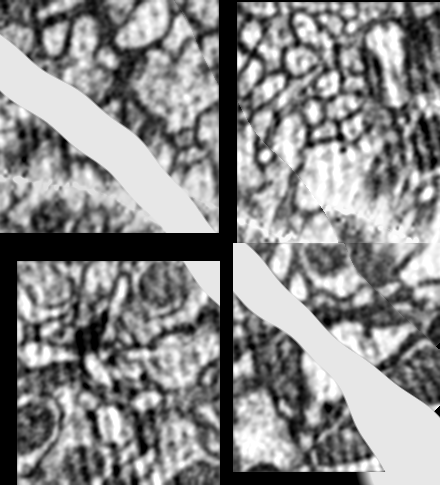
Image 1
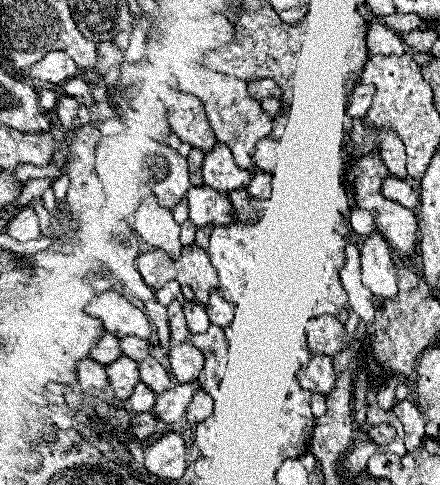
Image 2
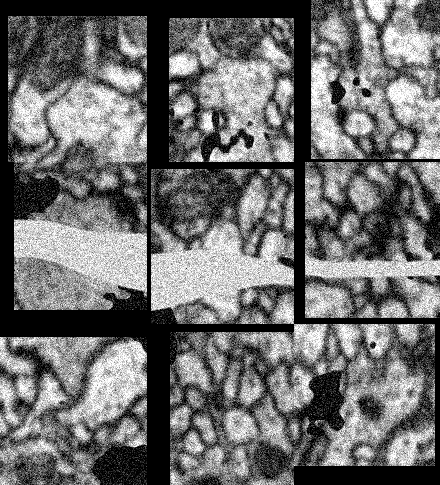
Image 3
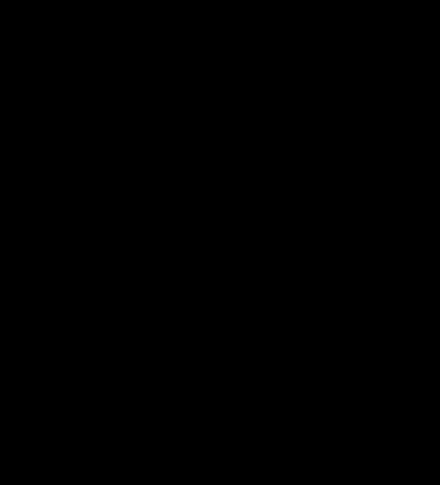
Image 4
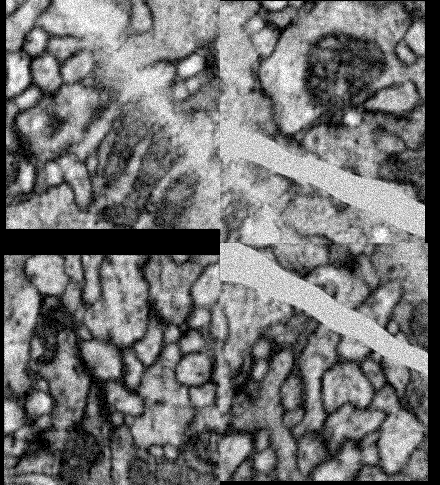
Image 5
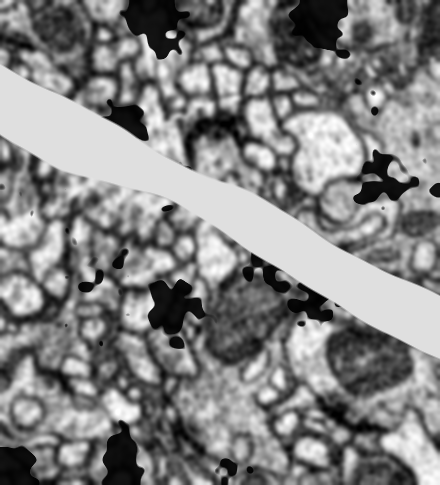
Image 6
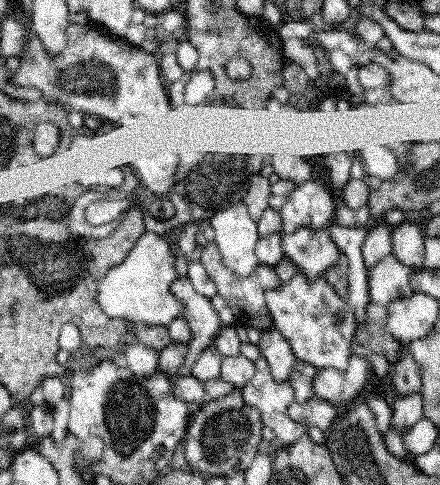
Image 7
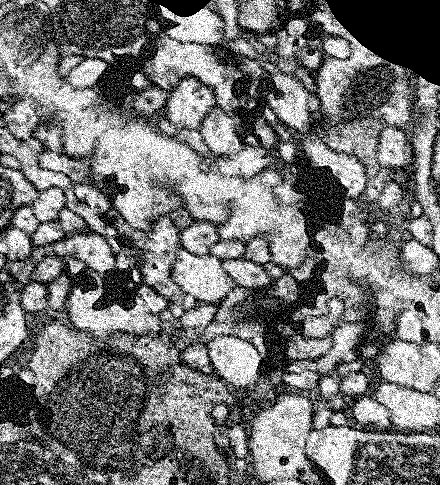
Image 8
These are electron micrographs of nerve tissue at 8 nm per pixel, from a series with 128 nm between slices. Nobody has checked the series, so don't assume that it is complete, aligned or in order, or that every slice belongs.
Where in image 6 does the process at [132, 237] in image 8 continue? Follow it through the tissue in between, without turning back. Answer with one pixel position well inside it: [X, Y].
[216, 153]

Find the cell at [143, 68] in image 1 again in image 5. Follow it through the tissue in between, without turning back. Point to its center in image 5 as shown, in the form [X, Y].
[115, 304]

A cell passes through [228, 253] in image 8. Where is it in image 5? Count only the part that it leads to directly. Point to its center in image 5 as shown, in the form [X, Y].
[384, 399]

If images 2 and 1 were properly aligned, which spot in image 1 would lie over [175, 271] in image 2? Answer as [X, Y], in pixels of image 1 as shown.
[249, 159]

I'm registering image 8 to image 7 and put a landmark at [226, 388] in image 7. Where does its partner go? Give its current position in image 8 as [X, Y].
[31, 212]

